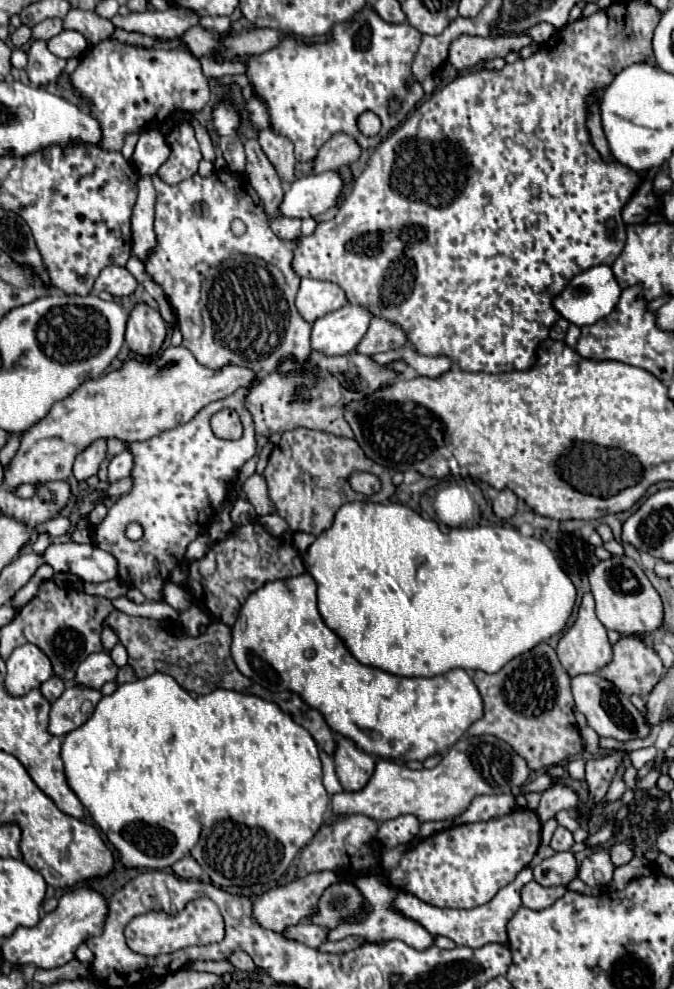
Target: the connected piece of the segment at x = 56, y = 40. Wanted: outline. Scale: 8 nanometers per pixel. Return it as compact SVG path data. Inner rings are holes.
M63 30L61 34L53 36L49 42L49 50L59 56L59 58L73 58L73 56L81 56L87 48L87 40L81 32L75 30Z

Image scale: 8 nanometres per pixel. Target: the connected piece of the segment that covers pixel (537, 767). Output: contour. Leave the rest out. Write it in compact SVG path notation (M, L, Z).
M541 642L533 650L513 658L495 674L475 670L471 672L471 678L481 692L485 716L469 726L469 734L491 734L501 738L521 754L521 758L525 758L533 772L543 772L561 760L583 752L583 742L573 714L575 704L569 676L561 670L561 662L547 642Z

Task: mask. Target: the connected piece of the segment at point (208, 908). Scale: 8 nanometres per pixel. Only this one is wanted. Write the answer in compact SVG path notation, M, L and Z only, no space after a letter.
M197 898L189 902L181 912L177 914L163 914L163 912L147 912L137 918L133 918L125 928L127 946L143 956L157 956L169 954L187 946L205 946L213 942L221 942L225 936L223 916L217 908L217 904L209 898Z

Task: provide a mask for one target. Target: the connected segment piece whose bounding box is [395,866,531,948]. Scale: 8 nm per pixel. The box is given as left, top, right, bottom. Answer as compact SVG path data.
M527 866L525 870L521 870L517 874L517 878L507 884L505 888L501 888L493 900L489 900L487 904L483 906L477 906L477 908L471 908L471 910L451 910L451 908L437 908L437 906L431 906L431 904L425 904L421 902L417 896L409 894L409 892L399 892L397 900L395 900L395 908L411 918L411 920L417 920L429 934L437 936L447 936L451 938L455 944L459 946L469 946L469 948L481 948L489 942L505 942L507 940L507 922L511 920L511 916L517 912L517 908L521 908L521 888L531 882L531 868Z

